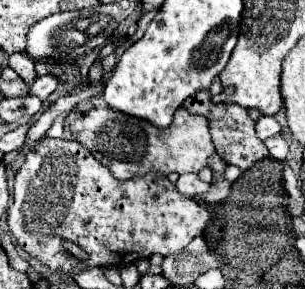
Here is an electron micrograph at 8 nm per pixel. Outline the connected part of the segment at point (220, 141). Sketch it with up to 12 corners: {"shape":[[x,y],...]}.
{"shape":[[209,90],[183,102],[209,118],[217,154],[241,170],[269,158],[249,110],[215,104]]}

